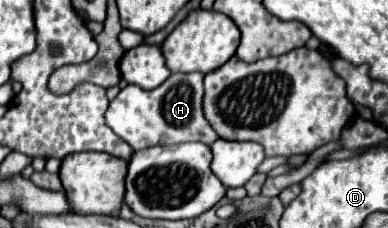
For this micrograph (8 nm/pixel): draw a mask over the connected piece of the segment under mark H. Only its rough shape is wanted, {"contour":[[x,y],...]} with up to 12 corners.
{"contour":[[202,73],[126,85],[106,125],[132,149],[214,143]]}

